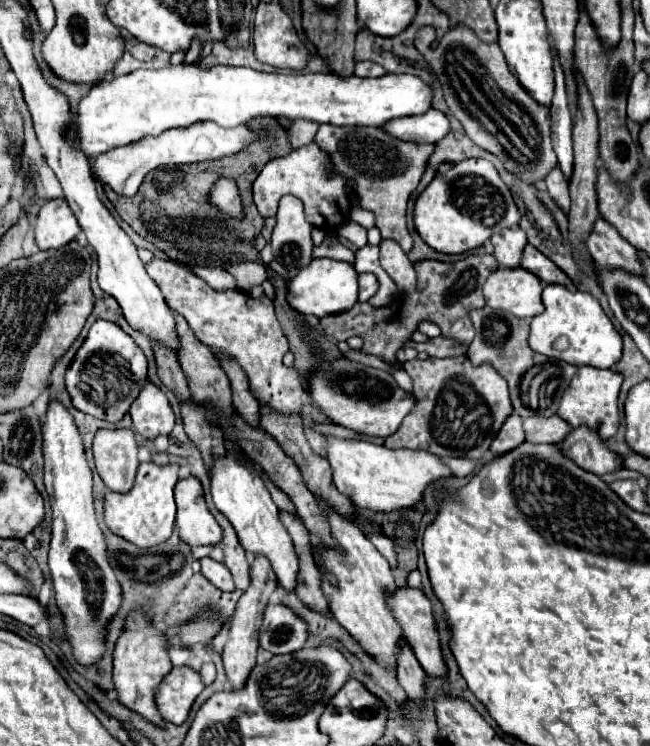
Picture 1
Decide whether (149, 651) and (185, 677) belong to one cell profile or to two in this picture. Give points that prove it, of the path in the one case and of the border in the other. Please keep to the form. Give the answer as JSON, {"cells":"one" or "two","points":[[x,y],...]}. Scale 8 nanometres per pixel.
{"cells":"two","points":[[166,723],[157,708],[155,696],[161,682],[174,668]]}

